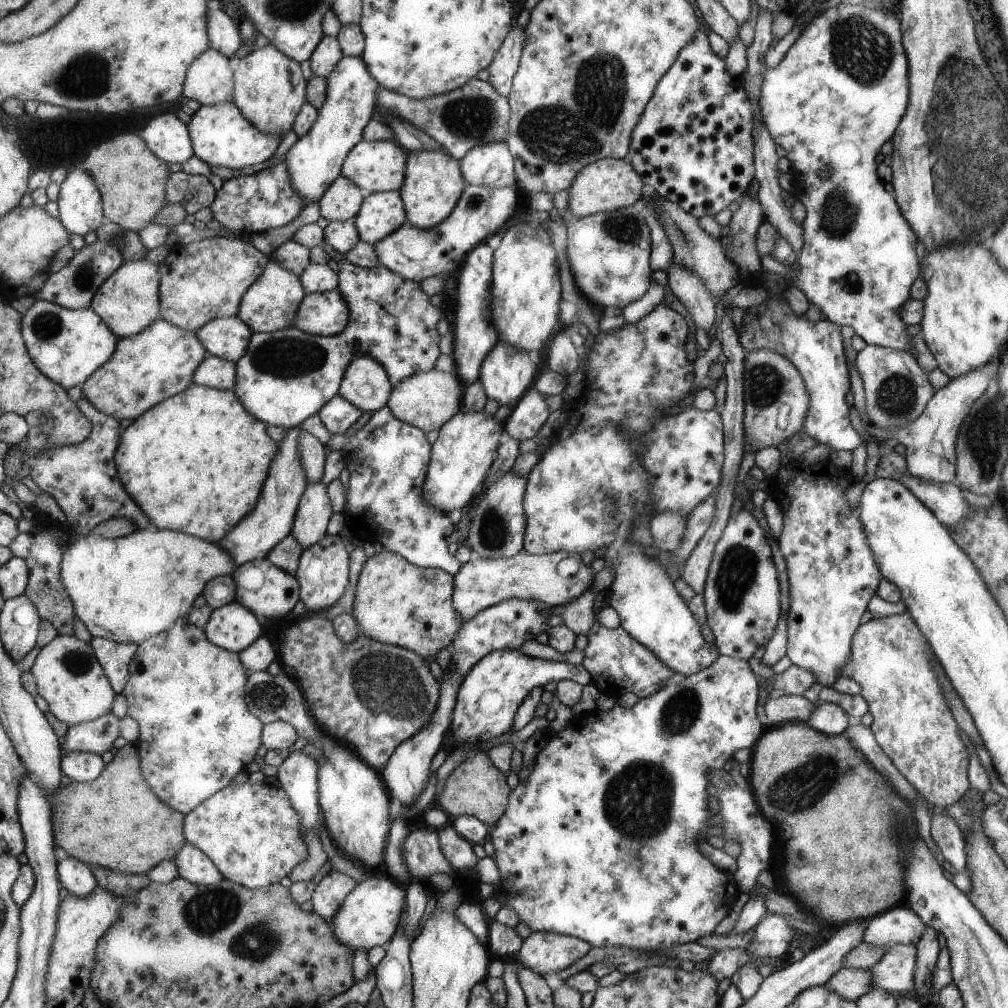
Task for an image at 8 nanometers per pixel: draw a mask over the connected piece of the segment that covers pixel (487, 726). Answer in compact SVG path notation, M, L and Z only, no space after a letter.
M494 650L483 656L465 674L458 688L457 699L450 717L450 733L459 745L489 742L508 732L515 711L533 688L542 688L547 682L565 679L582 687L591 683L591 675L582 665L537 660L521 650Z

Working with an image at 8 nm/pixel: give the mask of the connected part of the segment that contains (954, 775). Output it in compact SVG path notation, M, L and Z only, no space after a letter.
M905 610L900 614L885 618L869 619L854 632L851 640L851 653L841 668L841 676L850 678L859 684L859 695L865 699L868 712L873 717L870 725L871 734L879 744L883 754L897 772L911 784L914 790L927 802L928 806L949 807L958 802L969 790L967 782L967 762L969 754L965 747L965 738L959 736L959 728L951 716L950 705L939 688L938 676L931 670L931 648L910 613Z

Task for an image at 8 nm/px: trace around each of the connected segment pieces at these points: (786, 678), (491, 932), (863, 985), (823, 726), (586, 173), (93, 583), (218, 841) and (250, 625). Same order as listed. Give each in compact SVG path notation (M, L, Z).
M791 664L785 671L773 674L771 682L763 681L763 691L767 693L767 699L779 698L779 696L802 695L810 686L813 686L815 676L811 672Z
M490 920L487 922L487 948L491 948L491 954L499 960L513 958L521 948L522 939L513 928Z
M841 967L824 984L843 1000L855 1002L862 994L874 988L868 970Z
M814 704L811 710L811 716L804 723L817 732L823 732L825 736L842 734L845 726L851 722L851 718L837 704Z
M599 159L590 162L575 175L574 182L567 189L567 208L573 216L583 216L603 211L613 211L618 208L631 206L642 194L643 180L634 166L623 159Z
M149 528L131 532L130 535L108 539L89 534L77 536L77 542L64 551L62 580L73 601L76 616L93 637L106 638L121 644L142 643L150 636L165 632L175 620L187 615L193 600L205 590L214 576L230 575L234 561L219 544L187 536L169 529Z
M261 784L227 785L192 808L185 815L183 832L187 844L204 852L223 879L247 888L261 888L266 884L278 883L283 876L307 858L305 842L299 834L299 818L291 808L291 802L283 789Z
M235 600L212 609L204 629L211 644L235 654L249 647L263 632L255 613Z

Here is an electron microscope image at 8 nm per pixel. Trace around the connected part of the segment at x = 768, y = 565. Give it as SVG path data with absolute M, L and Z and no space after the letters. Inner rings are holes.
M747 510L731 511L727 524L715 544L702 593L706 624L713 633L714 646L718 649L719 655L747 660L758 646L765 646L769 638L774 636L775 624L778 624L777 618L780 618L777 572L771 562L771 548L767 544L767 536L759 522Z

